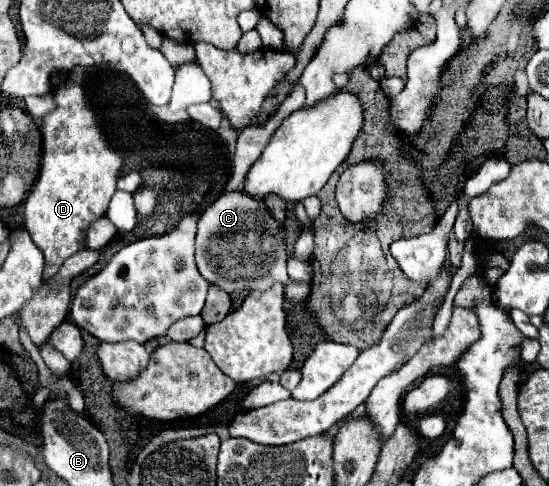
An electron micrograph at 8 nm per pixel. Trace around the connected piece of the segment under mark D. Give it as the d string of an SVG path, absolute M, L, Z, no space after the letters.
M76 67L72 79L54 93L58 107L42 119L40 177L24 201L24 227L46 261L44 281L50 281L68 257L86 249L86 231L92 221L106 215L122 167L122 157L106 141L98 117L88 105L82 85L86 71L90 69Z

